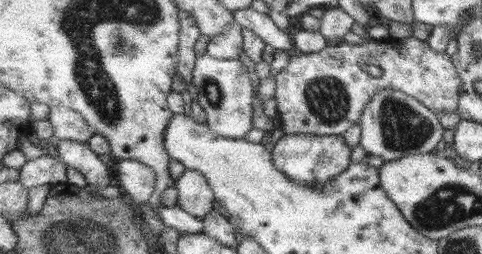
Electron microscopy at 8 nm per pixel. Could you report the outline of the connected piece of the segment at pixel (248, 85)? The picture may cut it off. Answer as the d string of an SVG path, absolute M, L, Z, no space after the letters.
M206 50L198 54L193 76L198 94L197 102L206 111L209 128L225 138L245 139L248 132L253 130L255 92L247 66L239 60L217 59Z

